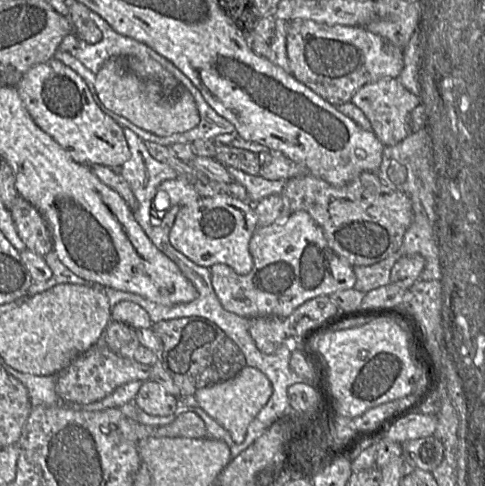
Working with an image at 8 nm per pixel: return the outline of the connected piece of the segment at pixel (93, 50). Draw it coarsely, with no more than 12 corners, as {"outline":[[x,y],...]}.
{"outline":[[94,11],[102,39],[79,38],[75,57],[98,73],[111,57],[150,57],[180,84],[196,89],[172,62],[152,48],[119,34]]}

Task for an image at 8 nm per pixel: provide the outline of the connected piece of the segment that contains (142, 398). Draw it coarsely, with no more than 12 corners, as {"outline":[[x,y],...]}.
{"outline":[[153,381],[134,404],[151,416],[170,416],[179,398]]}

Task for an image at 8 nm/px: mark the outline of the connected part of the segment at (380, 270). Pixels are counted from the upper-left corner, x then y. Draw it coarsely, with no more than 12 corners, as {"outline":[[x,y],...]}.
{"outline":[[398,250],[368,266],[353,266],[354,289],[367,293],[390,282]]}

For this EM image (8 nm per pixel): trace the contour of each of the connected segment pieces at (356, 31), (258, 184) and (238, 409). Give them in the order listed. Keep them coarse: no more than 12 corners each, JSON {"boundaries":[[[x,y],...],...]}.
{"boundaries":[[[292,20],[289,73],[334,106],[397,78],[365,27]],[[226,167],[248,202],[281,194],[287,180],[267,180]],[[246,366],[201,388],[199,408],[240,444],[272,395],[267,376]]]}

